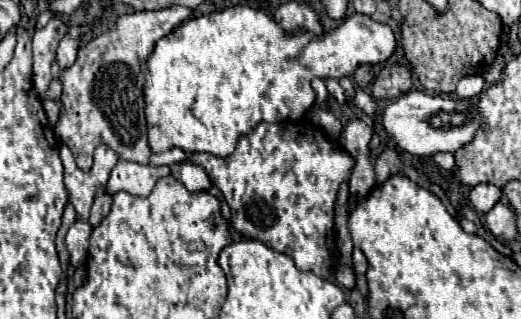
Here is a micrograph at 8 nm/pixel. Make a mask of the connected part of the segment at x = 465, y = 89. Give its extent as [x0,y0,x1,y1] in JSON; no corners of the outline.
[457,75,485,99]

